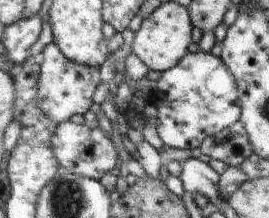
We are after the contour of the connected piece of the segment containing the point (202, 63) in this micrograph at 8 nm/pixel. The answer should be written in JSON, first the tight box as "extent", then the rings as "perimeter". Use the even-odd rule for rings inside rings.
{"extent":[147,50,243,150],"perimeter":[[[211,50],[189,52],[175,68],[163,72],[159,80],[155,80],[155,92],[147,98],[147,104],[157,108],[157,132],[163,144],[179,150],[201,148],[205,138],[231,128],[243,118],[235,72],[231,72],[221,56],[213,56]]]}

